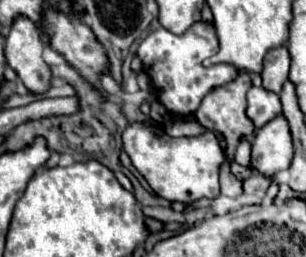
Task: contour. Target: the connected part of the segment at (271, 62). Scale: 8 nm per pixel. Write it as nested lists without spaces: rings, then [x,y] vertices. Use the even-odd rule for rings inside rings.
[[[279,46],[279,48],[269,50],[263,58],[263,70],[261,70],[263,86],[267,90],[279,94],[285,80],[287,80],[287,74],[289,74],[289,52],[287,52],[287,48]]]

